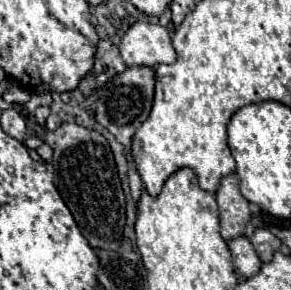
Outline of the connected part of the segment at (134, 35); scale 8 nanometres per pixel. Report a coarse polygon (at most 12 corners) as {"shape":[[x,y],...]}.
{"shape":[[135,22],[119,42],[127,66],[173,64],[167,28]]}

